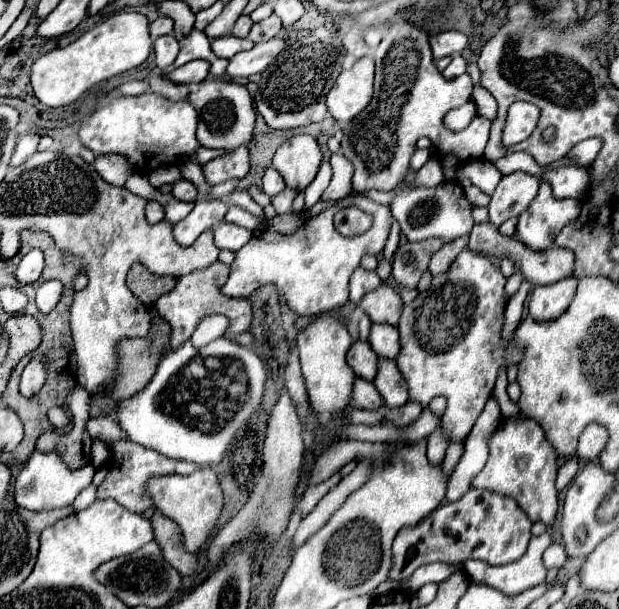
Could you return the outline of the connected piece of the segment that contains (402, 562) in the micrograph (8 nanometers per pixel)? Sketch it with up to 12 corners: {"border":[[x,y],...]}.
{"border":[[469,489],[393,541],[389,579],[417,567],[517,561],[531,521]]}

